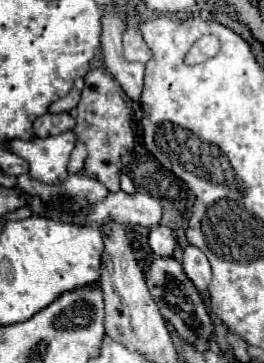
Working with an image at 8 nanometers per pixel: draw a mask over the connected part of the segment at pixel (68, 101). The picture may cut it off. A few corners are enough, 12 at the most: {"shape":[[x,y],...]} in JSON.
{"shape":[[73,88],[67,96],[49,106],[51,114],[71,112],[81,92]]}

